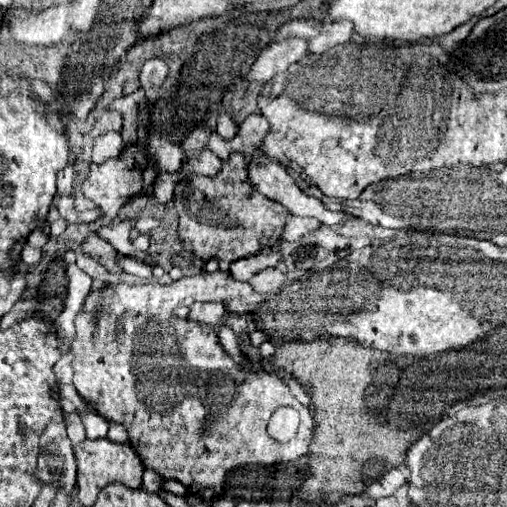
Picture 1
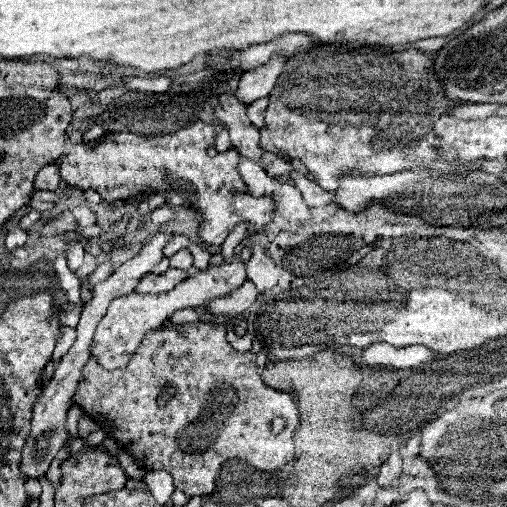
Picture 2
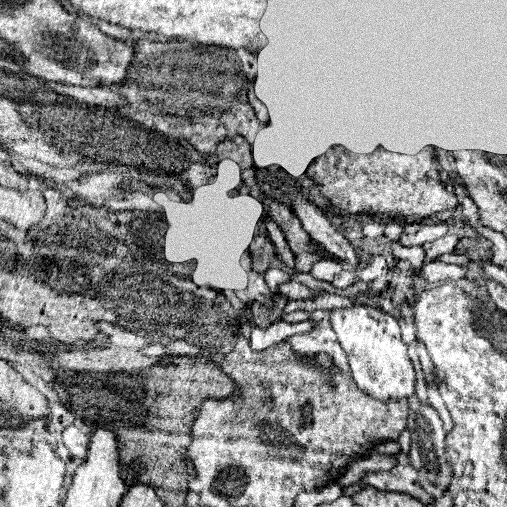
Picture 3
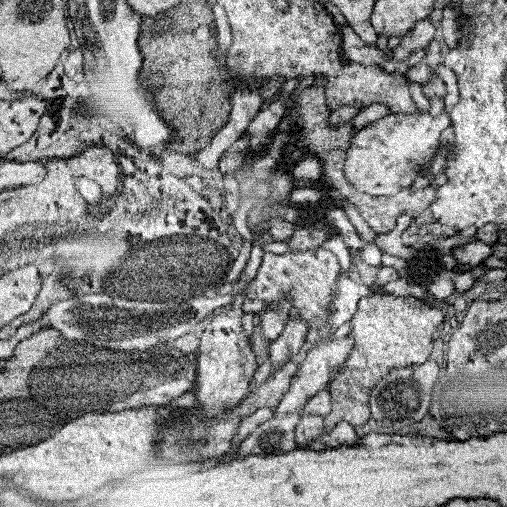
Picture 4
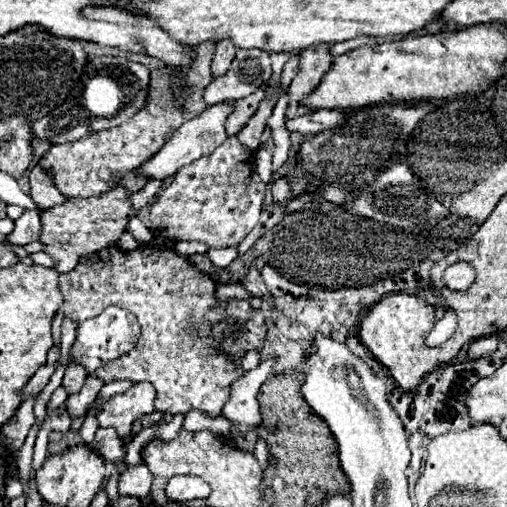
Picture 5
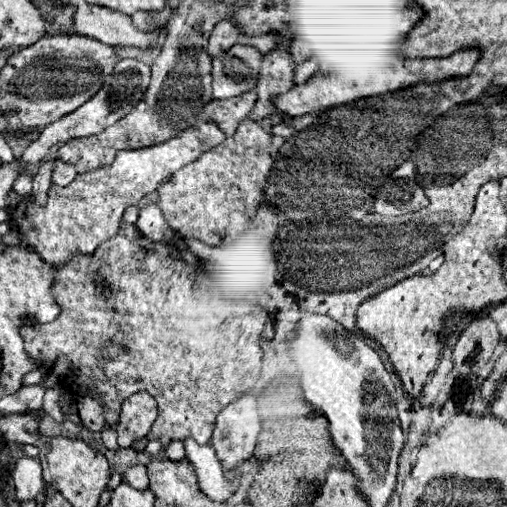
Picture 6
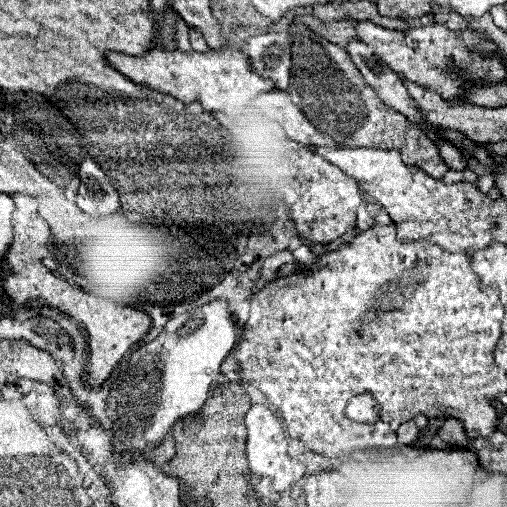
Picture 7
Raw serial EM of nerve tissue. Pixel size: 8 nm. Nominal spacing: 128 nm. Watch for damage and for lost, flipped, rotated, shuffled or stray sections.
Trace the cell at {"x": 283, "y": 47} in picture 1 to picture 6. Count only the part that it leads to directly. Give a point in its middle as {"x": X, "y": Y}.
{"x": 78, "y": 216}

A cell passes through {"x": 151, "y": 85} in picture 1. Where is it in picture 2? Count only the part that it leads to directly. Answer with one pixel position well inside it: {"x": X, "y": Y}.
{"x": 157, "y": 84}

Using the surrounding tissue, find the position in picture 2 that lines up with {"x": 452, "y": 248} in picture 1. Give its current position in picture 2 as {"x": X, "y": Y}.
{"x": 450, "y": 250}

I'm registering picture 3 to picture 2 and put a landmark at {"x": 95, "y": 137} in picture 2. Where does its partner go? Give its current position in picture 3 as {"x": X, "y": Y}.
{"x": 426, "y": 169}

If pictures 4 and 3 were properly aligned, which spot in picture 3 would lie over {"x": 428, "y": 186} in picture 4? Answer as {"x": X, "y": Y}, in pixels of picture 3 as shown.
{"x": 414, "y": 332}

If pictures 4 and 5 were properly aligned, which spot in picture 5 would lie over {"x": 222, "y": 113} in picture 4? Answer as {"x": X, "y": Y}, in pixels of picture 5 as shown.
{"x": 262, "y": 395}

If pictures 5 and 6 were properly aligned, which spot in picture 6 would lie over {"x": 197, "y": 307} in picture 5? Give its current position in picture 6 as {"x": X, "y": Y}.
{"x": 202, "y": 321}

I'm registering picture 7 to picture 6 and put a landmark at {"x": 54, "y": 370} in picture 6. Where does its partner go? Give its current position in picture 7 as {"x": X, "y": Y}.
{"x": 460, "y": 372}

